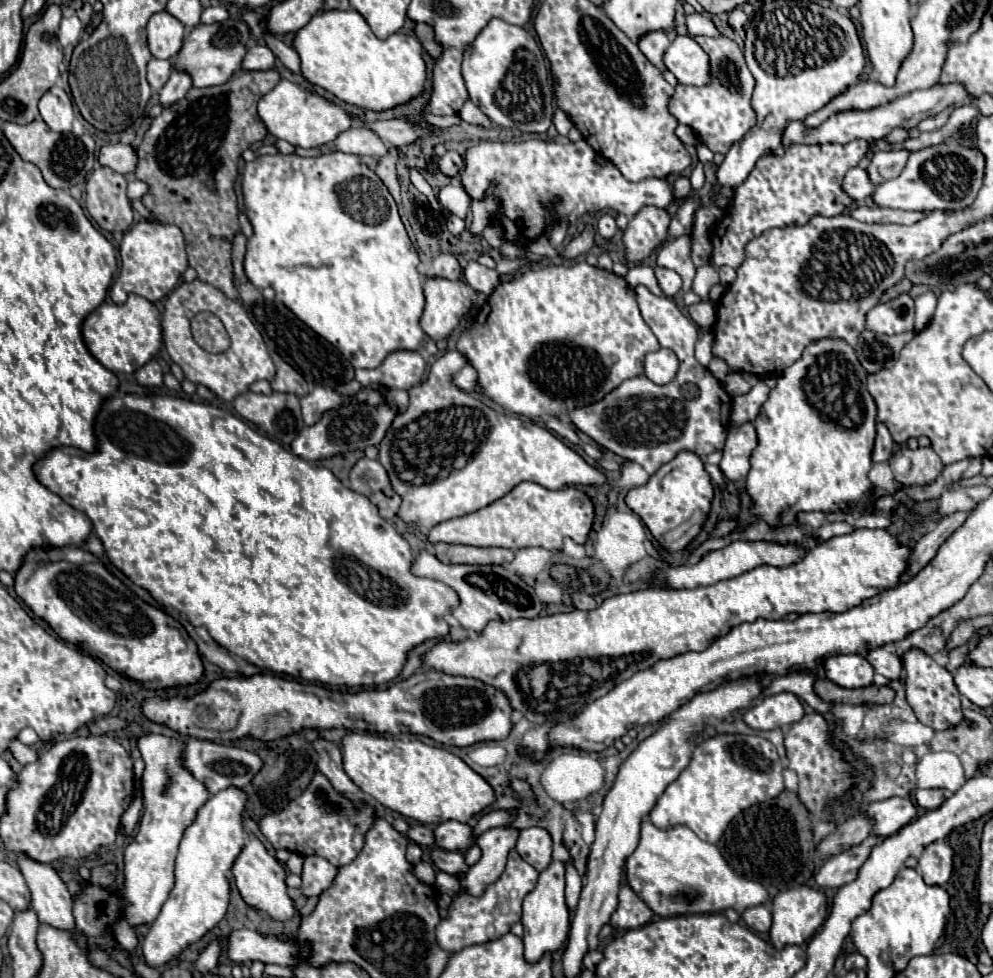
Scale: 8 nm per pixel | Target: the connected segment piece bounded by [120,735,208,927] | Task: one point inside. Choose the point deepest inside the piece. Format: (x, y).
(172, 797)

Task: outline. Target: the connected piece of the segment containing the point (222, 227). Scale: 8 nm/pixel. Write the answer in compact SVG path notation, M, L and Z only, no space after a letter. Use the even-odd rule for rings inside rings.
M274 69L270 71L238 71L230 77L228 83L218 87L206 87L206 89L190 89L186 99L176 103L174 107L164 109L146 131L142 143L138 145L138 163L134 169L134 175L138 181L144 181L148 185L148 193L140 197L144 207L150 211L148 221L152 223L170 223L180 227L186 241L186 253L190 267L196 269L198 279L216 287L222 291L228 299L240 303L238 291L234 287L232 279L232 239L238 233L238 199L234 191L234 181L238 175L238 159L244 149L248 149L252 143L262 141L268 133L264 123L256 115L256 103L262 95L266 95L276 83L280 81L278 73ZM218 173L218 187L208 189L204 185L204 179L208 175Z

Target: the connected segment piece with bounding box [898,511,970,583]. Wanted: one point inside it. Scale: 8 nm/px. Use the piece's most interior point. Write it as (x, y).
(927, 547)

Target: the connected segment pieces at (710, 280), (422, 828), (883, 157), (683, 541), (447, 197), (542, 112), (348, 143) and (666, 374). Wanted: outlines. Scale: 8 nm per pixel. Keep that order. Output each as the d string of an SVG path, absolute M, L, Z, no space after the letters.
M702 265L702 267L698 267L698 271L696 271L692 291L694 291L696 295L700 295L700 301L708 301L710 287L714 287L716 283L718 283L718 271L716 271L712 265Z
M414 825L414 827L410 827L408 837L414 843L424 845L424 847L432 847L434 845L434 831L430 827L426 827L426 825Z
M890 151L890 153L874 153L874 159L868 165L868 179L872 185L880 185L888 179L894 179L902 173L908 151Z
M692 451L678 453L670 463L664 463L646 485L630 489L626 495L626 505L644 521L652 537L670 553L684 551L696 535L710 513L710 503L714 497L714 487L704 463Z
M450 183L450 185L442 187L440 193L438 193L438 199L440 199L440 205L446 211L458 215L460 219L466 219L471 205L471 198L462 185L452 185Z
M492 19L480 35L472 41L472 45L466 47L464 51L464 61L462 61L462 75L464 83L470 95L470 101L490 117L492 123L498 127L508 127L508 129L518 129L522 133L546 133L548 127L552 125L552 115L554 115L554 91L552 91L552 81L550 73L546 67L544 53L536 39L524 31L518 25L510 25L502 19Z
M352 125L348 131L340 133L326 147L328 147L328 151L342 151L342 153L370 155L370 157L382 157L388 153L382 139L374 131L370 131L362 125Z
M670 349L648 353L644 359L644 375L656 385L668 385L678 371L678 357Z

